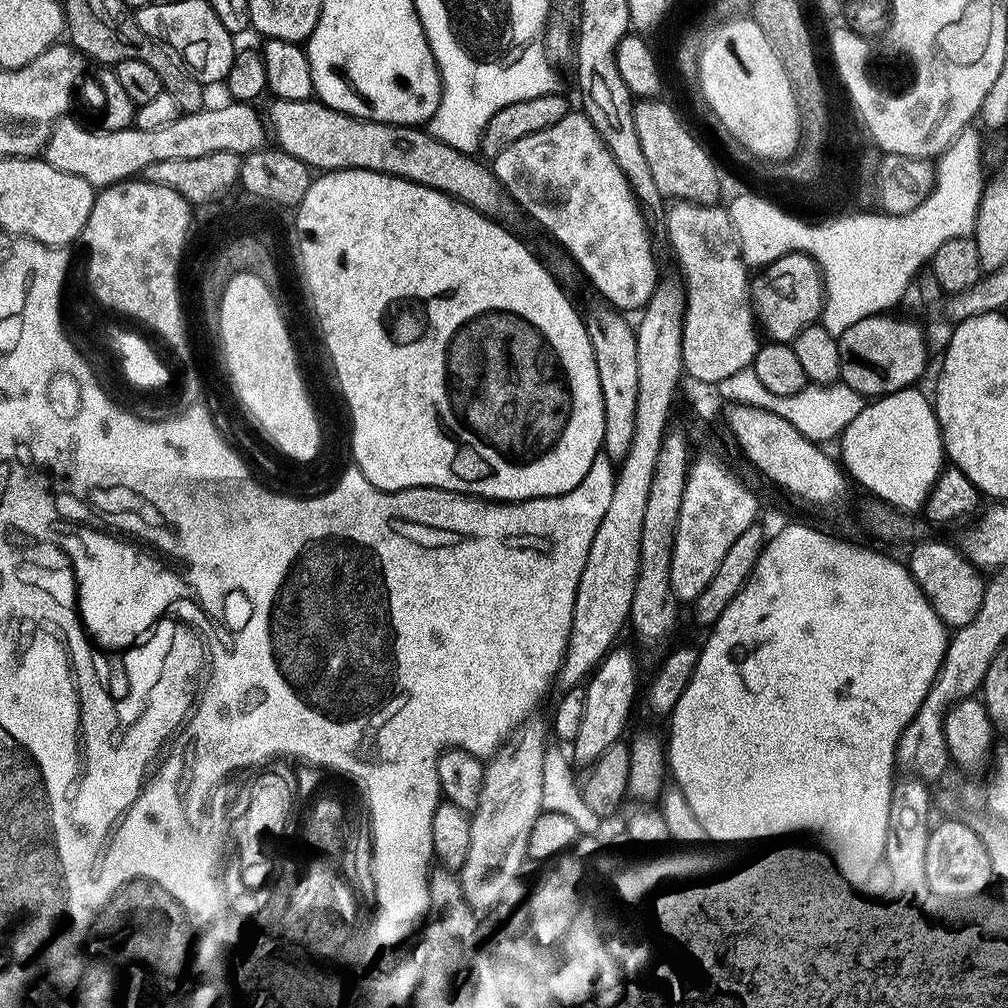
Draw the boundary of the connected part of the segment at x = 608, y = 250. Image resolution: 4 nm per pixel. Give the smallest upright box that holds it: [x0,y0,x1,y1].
[490,110,658,310]

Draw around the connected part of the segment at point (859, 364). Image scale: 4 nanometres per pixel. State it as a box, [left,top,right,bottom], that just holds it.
[838,314,930,398]

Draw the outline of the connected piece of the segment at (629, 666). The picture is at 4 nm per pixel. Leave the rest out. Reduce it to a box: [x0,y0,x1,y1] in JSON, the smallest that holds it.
[571,647,636,766]

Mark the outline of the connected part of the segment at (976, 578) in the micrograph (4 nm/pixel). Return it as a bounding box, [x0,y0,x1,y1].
[906,540,986,630]

